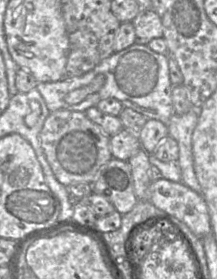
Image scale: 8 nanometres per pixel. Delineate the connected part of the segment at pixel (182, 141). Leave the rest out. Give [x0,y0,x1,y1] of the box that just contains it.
[168,110,201,193]

